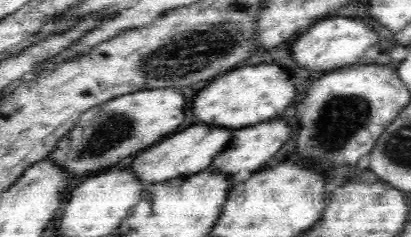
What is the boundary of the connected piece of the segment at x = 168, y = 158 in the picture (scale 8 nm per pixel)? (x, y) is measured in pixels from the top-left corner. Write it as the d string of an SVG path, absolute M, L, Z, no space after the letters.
M200 122L198 126L190 126L174 136L167 136L162 141L144 149L134 164L128 164L127 169L144 183L176 180L184 175L192 176L201 171L207 171L218 154L230 144L232 131L222 127L210 127Z

